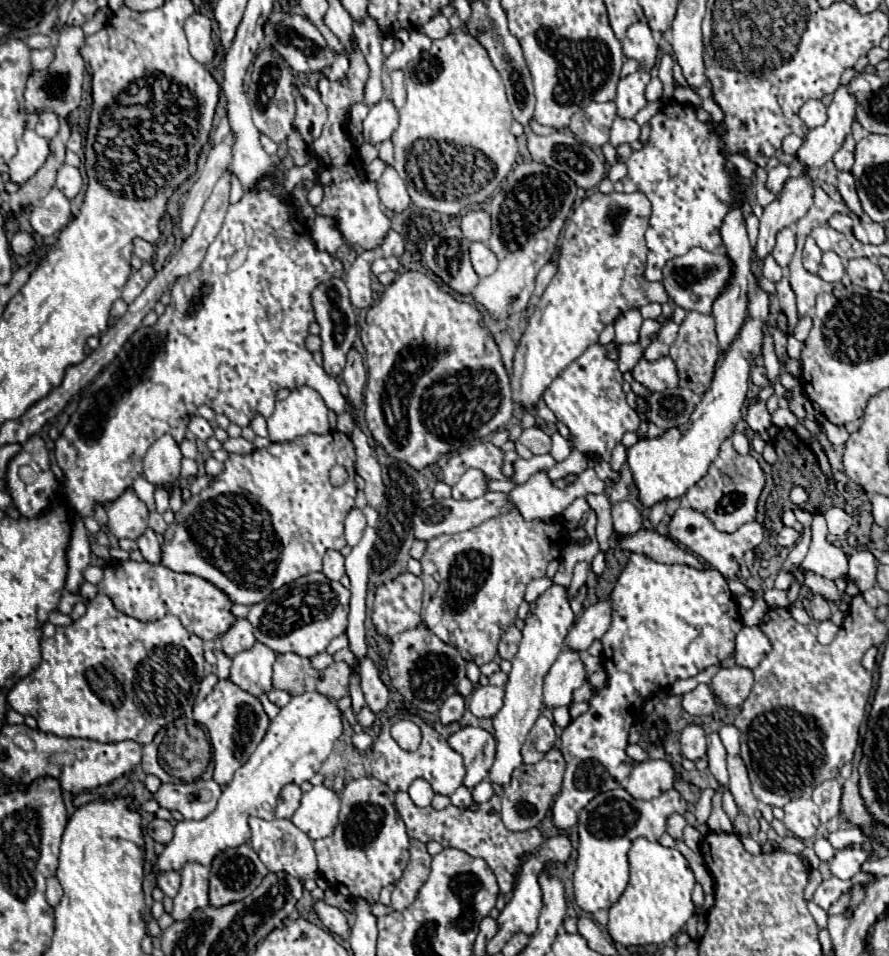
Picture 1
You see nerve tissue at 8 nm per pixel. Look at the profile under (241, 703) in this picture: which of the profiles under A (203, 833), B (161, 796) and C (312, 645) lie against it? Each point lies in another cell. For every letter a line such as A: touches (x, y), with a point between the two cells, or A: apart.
A: touches (249, 757)
B: touches (217, 783)
C: apart

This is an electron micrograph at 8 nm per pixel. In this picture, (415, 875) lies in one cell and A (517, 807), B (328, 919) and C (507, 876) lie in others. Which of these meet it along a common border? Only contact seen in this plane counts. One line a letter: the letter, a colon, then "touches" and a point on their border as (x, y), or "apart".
A: apart
B: apart
C: touches (418, 839)

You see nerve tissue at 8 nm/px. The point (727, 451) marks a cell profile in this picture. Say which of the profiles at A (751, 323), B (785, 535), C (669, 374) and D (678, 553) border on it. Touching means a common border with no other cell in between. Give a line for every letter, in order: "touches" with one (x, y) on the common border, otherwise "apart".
A: touches (709, 467)
B: apart
C: apart
D: apart

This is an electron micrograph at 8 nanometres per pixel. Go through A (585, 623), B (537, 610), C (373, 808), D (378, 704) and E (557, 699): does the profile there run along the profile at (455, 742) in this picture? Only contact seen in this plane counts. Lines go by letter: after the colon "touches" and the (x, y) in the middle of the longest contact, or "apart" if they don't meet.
A: apart
B: touches (494, 755)
C: apart
D: apart
E: apart

